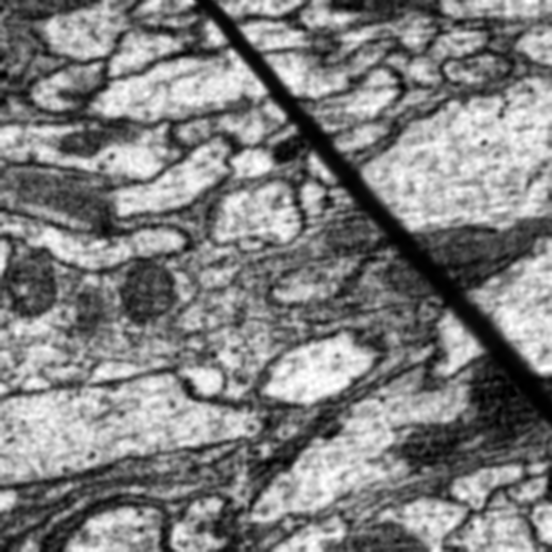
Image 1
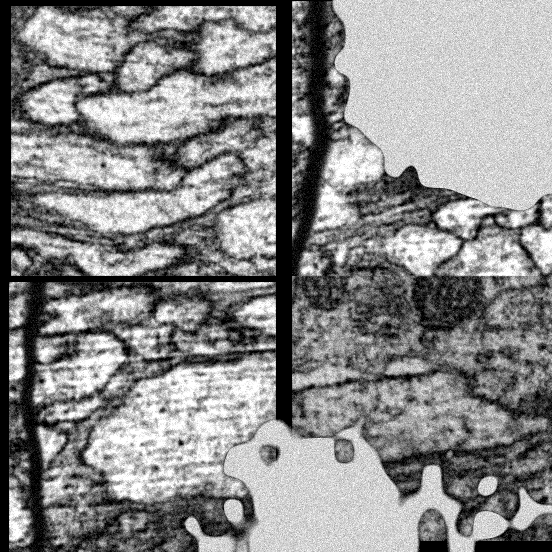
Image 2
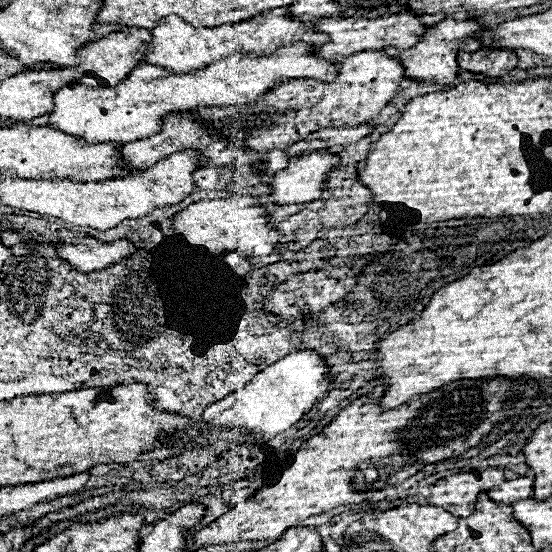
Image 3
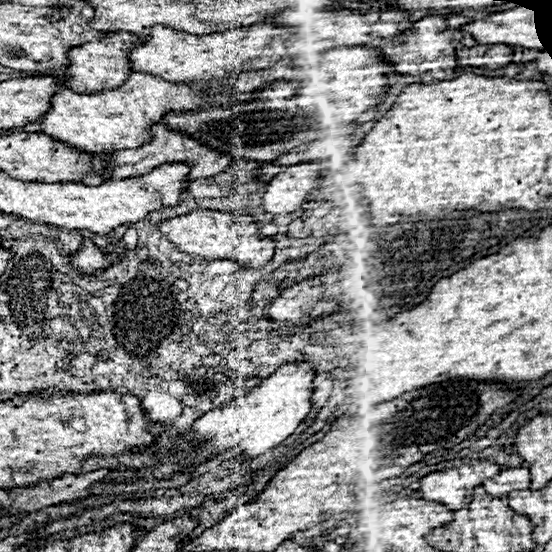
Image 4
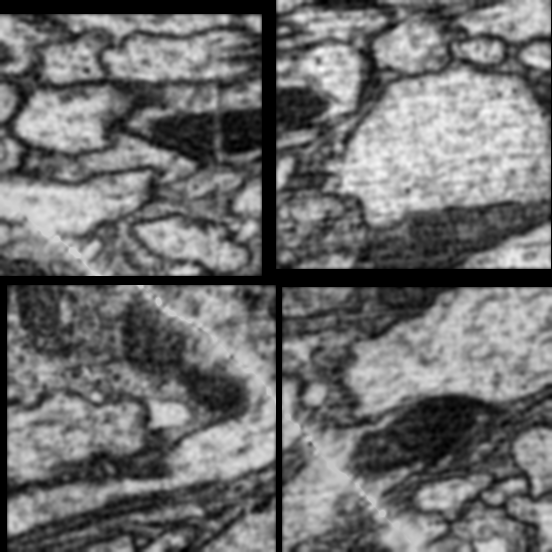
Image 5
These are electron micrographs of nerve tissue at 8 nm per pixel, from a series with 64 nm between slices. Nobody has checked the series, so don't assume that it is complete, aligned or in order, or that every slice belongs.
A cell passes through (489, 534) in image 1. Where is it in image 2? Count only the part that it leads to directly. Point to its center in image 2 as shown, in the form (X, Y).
(495, 260)

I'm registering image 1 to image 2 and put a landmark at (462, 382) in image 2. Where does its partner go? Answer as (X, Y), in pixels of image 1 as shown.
(166, 386)

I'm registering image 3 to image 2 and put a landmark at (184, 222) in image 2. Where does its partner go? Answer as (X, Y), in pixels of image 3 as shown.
(157, 215)

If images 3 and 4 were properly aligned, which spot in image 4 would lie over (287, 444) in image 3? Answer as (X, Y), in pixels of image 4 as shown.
(288, 451)

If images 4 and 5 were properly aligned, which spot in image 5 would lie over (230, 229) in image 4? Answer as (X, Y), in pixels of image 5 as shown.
(209, 231)

